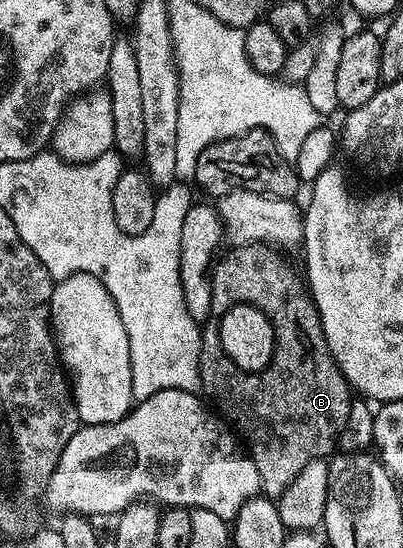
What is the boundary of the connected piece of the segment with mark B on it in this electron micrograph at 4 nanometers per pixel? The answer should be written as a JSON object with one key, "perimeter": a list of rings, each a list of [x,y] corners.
{"perimeter":[[[239,245],[228,251],[230,253],[225,258],[222,256],[211,269],[213,286],[209,317],[220,319],[235,304],[251,304],[263,311],[274,329],[273,361],[259,373],[244,373],[237,369],[235,363],[229,361],[229,357],[221,349],[217,331],[202,332],[200,392],[212,402],[215,409],[217,404],[216,412],[243,438],[244,448],[255,463],[255,471],[259,471],[261,493],[270,499],[278,499],[309,463],[313,460],[326,460],[338,448],[337,440],[349,421],[351,386],[327,347],[321,317],[313,306],[312,296],[309,296],[304,286],[300,286],[296,277],[289,273],[281,259],[282,254],[268,245]]]}

